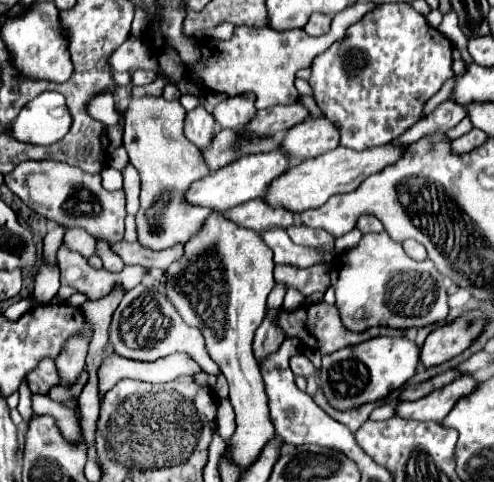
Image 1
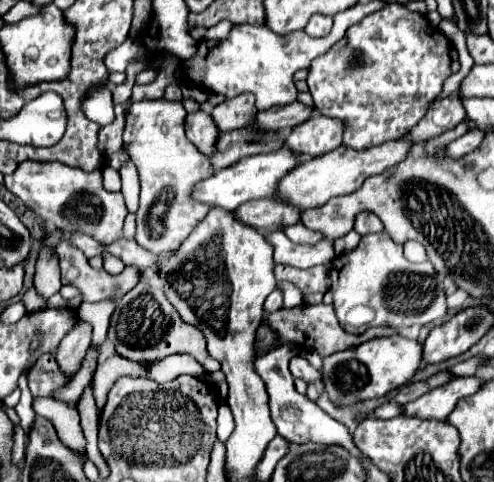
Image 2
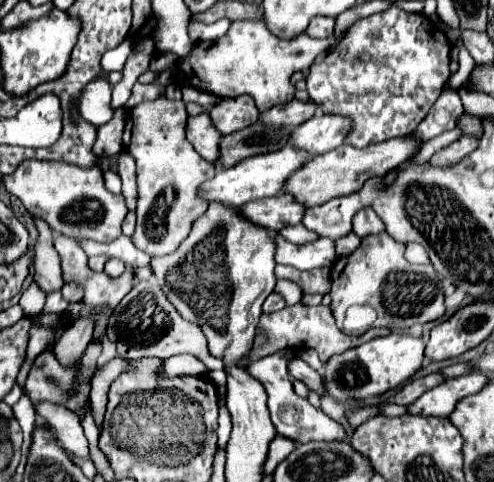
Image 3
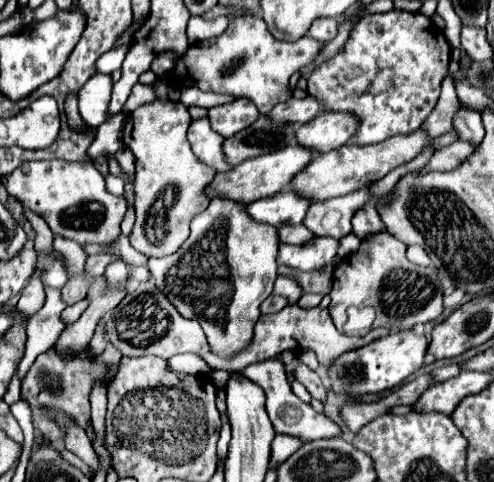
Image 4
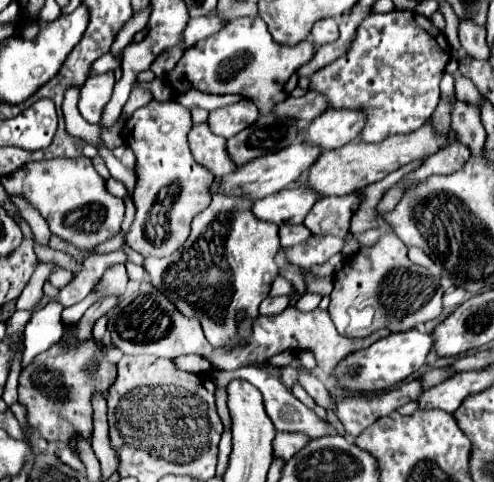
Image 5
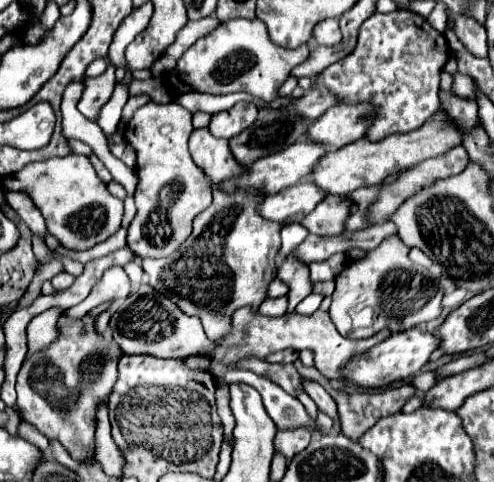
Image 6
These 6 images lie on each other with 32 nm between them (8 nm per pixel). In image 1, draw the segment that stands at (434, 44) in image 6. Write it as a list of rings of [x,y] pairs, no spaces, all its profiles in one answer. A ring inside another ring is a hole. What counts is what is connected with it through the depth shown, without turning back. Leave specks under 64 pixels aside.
[[[380,4],[376,10],[368,12],[360,22],[352,24],[342,40],[338,40],[326,52],[322,52],[320,56],[314,58],[314,62],[312,62],[312,74],[308,78],[308,84],[312,86],[312,96],[314,96],[316,104],[318,104],[318,108],[324,112],[326,118],[330,118],[332,122],[338,124],[338,128],[340,128],[340,146],[346,146],[346,148],[352,148],[352,150],[364,150],[364,148],[388,144],[388,142],[396,140],[398,136],[402,136],[408,128],[412,128],[422,118],[424,104],[452,76],[454,76],[454,72],[452,72],[452,42],[444,34],[440,34],[436,28],[430,28],[428,22],[426,22],[426,18],[422,14],[418,14],[416,10],[412,10],[410,4]]]

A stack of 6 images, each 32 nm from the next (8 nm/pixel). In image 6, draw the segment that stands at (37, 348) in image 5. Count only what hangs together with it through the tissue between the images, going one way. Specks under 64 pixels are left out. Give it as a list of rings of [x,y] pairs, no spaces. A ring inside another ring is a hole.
[[[50,308],[38,314],[36,318],[32,318],[32,322],[28,324],[28,356],[42,350],[58,336],[56,330],[58,316],[60,316],[60,308]]]

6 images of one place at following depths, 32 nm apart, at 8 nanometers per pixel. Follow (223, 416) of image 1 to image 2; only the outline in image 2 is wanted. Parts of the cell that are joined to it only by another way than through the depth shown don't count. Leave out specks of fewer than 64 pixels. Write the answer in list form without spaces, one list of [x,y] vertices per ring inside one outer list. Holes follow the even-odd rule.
[[[226,402],[220,404],[218,408],[218,440],[224,444],[228,440],[228,436],[234,430],[234,420],[232,420],[232,412],[228,408]]]

